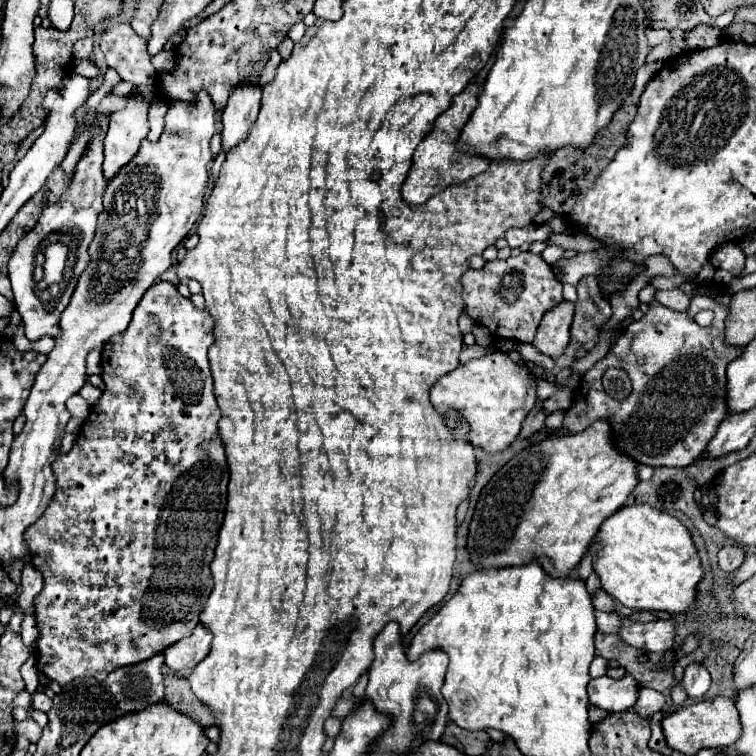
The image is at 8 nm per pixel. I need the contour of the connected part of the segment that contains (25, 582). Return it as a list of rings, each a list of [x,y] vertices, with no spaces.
[[[28,562],[22,572],[22,592],[16,598],[16,602],[20,602],[20,608],[24,612],[34,610],[32,604],[34,604],[34,598],[40,590],[42,590],[42,574]]]

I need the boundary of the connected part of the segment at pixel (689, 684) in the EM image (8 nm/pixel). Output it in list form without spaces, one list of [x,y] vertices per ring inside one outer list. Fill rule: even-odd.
[[[694,662],[684,670],[684,678],[682,678],[680,686],[686,690],[688,698],[700,698],[706,694],[708,686],[710,686],[710,674],[702,664]]]

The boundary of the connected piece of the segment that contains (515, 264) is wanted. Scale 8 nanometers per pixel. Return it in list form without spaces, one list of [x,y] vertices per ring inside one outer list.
[[[520,252],[506,260],[496,258],[486,262],[480,270],[464,272],[462,284],[466,314],[470,314],[474,322],[484,324],[494,338],[510,338],[518,342],[532,342],[544,312],[562,300],[562,282],[556,278],[552,266],[534,252]]]

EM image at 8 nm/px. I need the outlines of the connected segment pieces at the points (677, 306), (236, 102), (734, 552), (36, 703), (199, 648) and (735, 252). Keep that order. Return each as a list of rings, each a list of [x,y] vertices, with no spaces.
[[[674,288],[670,292],[662,292],[660,296],[656,296],[656,300],[672,310],[686,310],[690,304],[690,298],[680,288]]]
[[[238,84],[222,114],[222,148],[232,150],[248,136],[260,108],[262,88],[258,84]]]
[[[726,546],[718,552],[718,564],[722,570],[732,572],[744,562],[744,552],[740,546]]]
[[[36,690],[36,692],[32,694],[32,708],[34,708],[34,710],[48,712],[48,710],[50,710],[50,706],[52,706],[52,700],[50,700],[50,698],[48,698],[44,692]]]
[[[198,624],[190,636],[182,638],[180,642],[164,650],[166,666],[172,670],[194,668],[198,662],[202,662],[208,656],[210,642],[212,642],[212,632],[208,632],[202,624]]]
[[[724,244],[720,248],[716,248],[710,256],[710,262],[716,266],[716,268],[722,268],[722,270],[728,270],[732,276],[740,276],[742,270],[744,270],[744,252],[734,246],[734,244]]]

